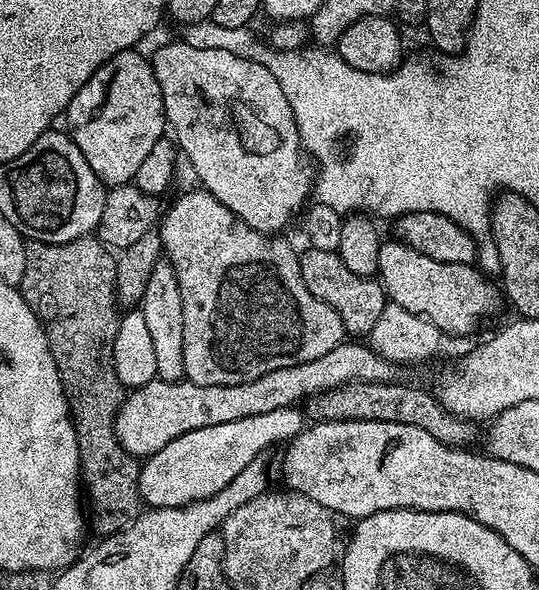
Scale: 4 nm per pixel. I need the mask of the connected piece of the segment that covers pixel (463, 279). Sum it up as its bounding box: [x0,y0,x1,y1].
[377,237,499,336]

